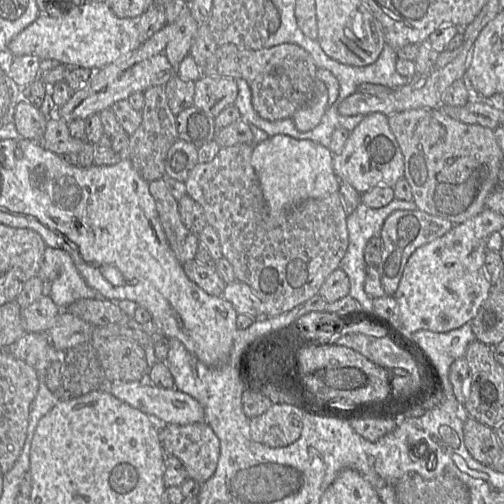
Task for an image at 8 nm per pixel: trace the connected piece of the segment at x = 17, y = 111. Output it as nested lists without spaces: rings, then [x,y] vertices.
[[[20,98],[14,107],[13,122],[21,137],[35,142],[42,142],[46,129],[46,117],[40,108]]]

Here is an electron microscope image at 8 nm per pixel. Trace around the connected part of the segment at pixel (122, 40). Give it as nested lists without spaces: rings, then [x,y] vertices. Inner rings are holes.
[[[82,2],[70,5],[60,16],[40,14],[9,43],[8,51],[12,57],[33,55],[96,71],[128,55],[141,43],[136,19],[117,17],[104,2]]]

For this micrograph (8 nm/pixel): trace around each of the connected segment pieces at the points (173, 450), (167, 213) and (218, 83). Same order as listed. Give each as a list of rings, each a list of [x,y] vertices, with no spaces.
[[[206,421],[188,425],[159,424],[159,430],[165,455],[178,458],[188,478],[202,484],[213,475],[220,443]]]
[[[165,179],[149,182],[149,192],[155,200],[160,223],[177,260],[182,264],[195,260],[198,235],[189,231],[181,220],[178,201],[167,188]]]
[[[202,75],[195,81],[193,106],[216,118],[237,98],[236,80],[230,77],[210,77]]]

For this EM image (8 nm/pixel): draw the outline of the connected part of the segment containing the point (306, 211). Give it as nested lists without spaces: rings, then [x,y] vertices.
[[[244,143],[220,148],[211,162],[198,163],[184,184],[186,195],[202,207],[207,224],[215,229],[223,257],[232,265],[236,280],[247,284],[263,303],[263,317],[275,317],[317,295],[325,280],[338,268],[348,247],[347,215],[338,190],[327,197],[297,204],[286,218],[272,217],[251,164],[253,149],[254,145]]]

